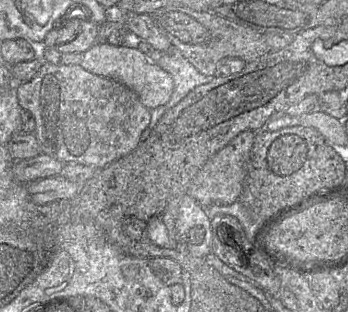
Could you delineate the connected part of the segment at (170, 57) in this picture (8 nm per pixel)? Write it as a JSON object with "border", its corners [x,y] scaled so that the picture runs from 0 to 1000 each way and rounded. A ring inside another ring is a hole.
{"border":[[[503,157],[466,170],[454,208],[483,231],[500,260],[500,288],[486,324],[434,353],[434,381],[425,407],[408,423],[402,455],[417,452],[437,417],[491,346],[506,340],[534,304],[563,279],[603,263],[612,250],[575,234],[543,196],[534,196]]]}

